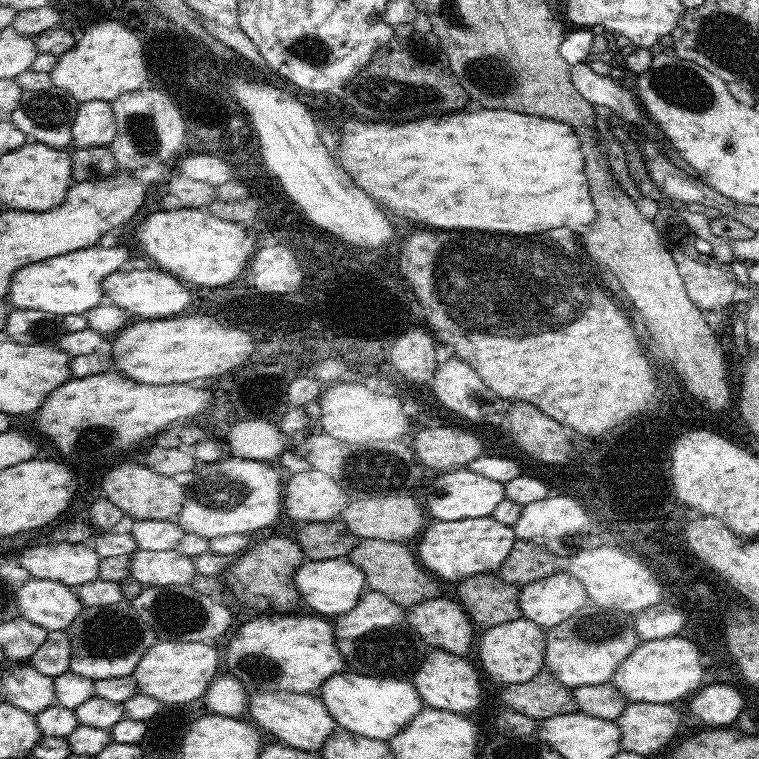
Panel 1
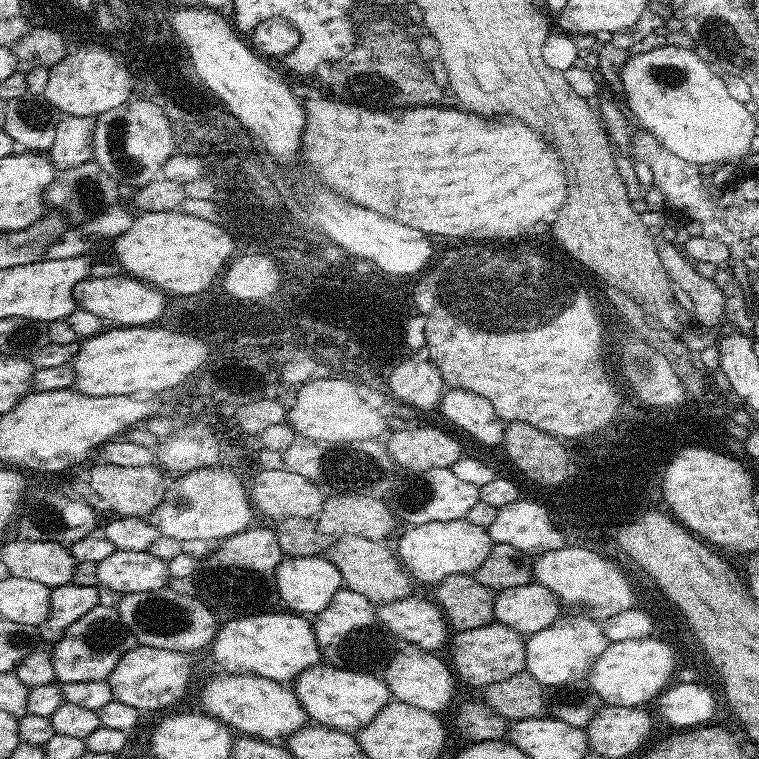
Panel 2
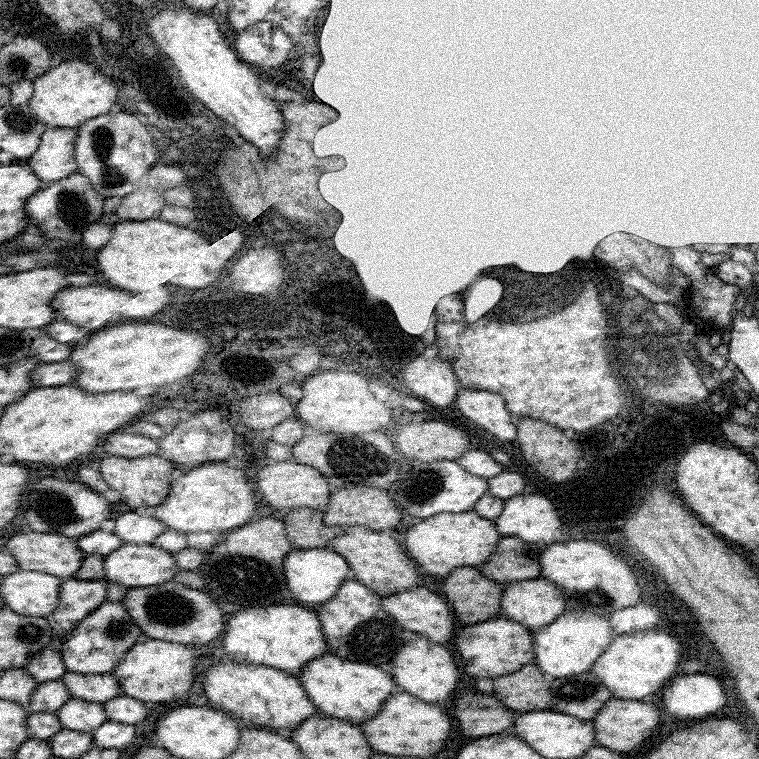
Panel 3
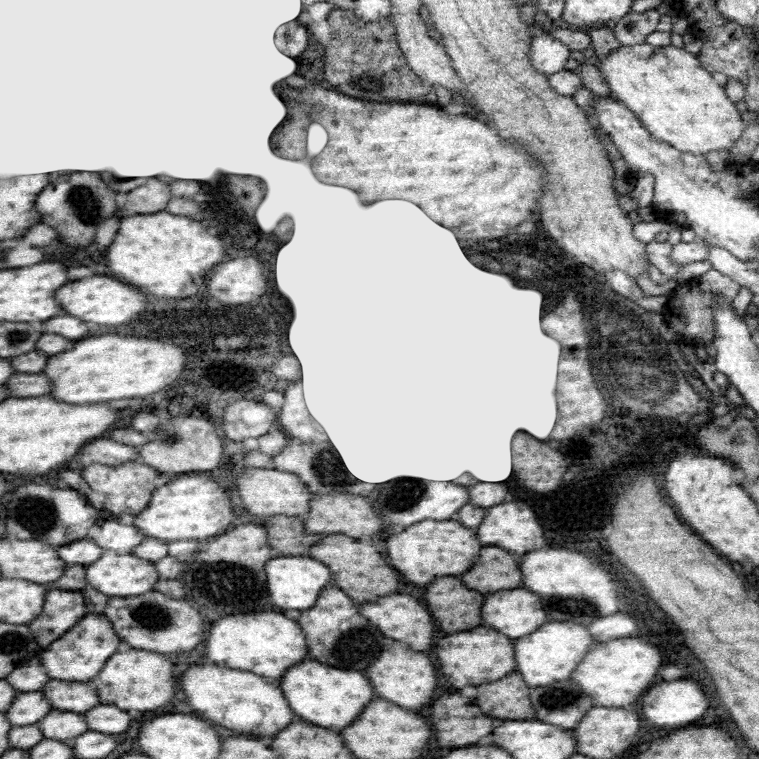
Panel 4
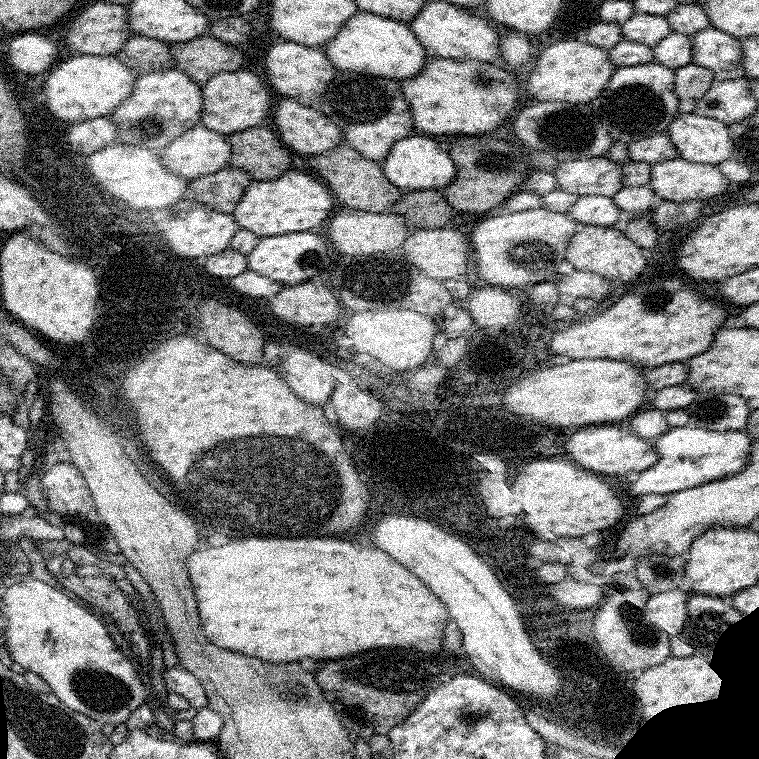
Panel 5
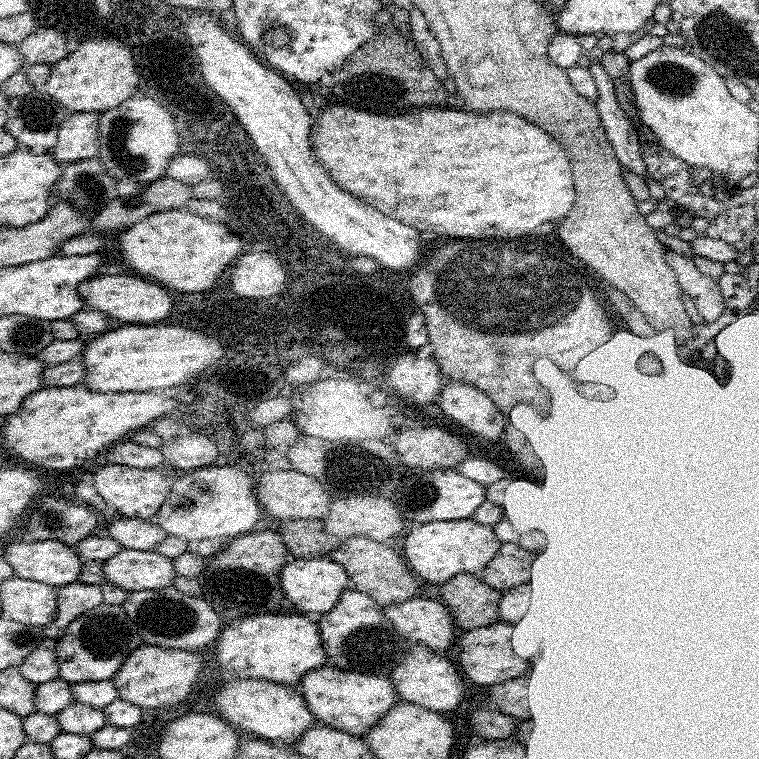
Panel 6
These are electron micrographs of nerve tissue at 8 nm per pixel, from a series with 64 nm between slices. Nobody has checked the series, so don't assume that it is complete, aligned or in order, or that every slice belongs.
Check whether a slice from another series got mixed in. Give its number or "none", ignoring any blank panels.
none

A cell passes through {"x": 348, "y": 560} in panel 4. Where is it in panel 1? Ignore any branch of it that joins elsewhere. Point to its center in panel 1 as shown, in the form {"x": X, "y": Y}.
{"x": 390, "y": 566}

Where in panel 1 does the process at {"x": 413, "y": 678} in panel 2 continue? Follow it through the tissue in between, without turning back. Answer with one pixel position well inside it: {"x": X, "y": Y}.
{"x": 449, "y": 683}

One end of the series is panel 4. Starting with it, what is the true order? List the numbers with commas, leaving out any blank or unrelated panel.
4, 3, 2, 6, 5, 1

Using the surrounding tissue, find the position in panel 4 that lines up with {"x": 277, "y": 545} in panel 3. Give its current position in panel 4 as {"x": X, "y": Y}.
{"x": 264, "y": 553}

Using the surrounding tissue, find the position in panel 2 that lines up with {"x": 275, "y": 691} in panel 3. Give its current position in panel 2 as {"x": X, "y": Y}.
{"x": 262, "y": 699}

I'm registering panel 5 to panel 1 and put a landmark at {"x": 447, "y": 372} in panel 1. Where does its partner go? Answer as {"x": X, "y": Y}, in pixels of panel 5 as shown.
{"x": 324, "y": 397}

